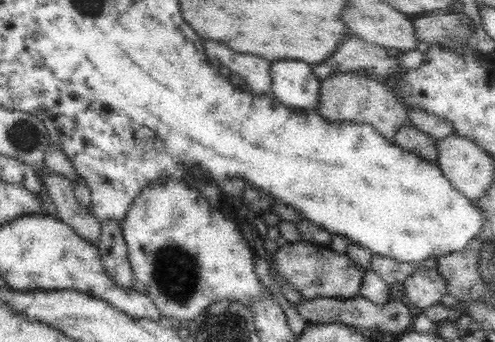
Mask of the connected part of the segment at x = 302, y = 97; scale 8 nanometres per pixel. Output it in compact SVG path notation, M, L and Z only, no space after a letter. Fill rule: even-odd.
M301 60L273 61L270 75L271 91L283 104L286 104L293 110L316 110L321 79L315 76L315 73L311 70L311 65Z

